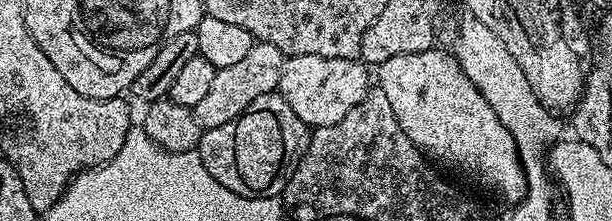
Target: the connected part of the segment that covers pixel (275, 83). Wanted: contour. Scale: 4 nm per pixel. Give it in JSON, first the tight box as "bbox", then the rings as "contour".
{"bbox":[191,42,286,128],"contour":[[[254,42],[251,53],[247,53],[247,57],[242,57],[236,65],[218,67],[207,97],[203,97],[203,101],[191,109],[201,128],[227,125],[227,121],[238,119],[244,111],[250,110],[255,97],[274,94],[280,88],[281,70],[285,67],[286,58],[284,53],[275,49],[275,45]]]}

